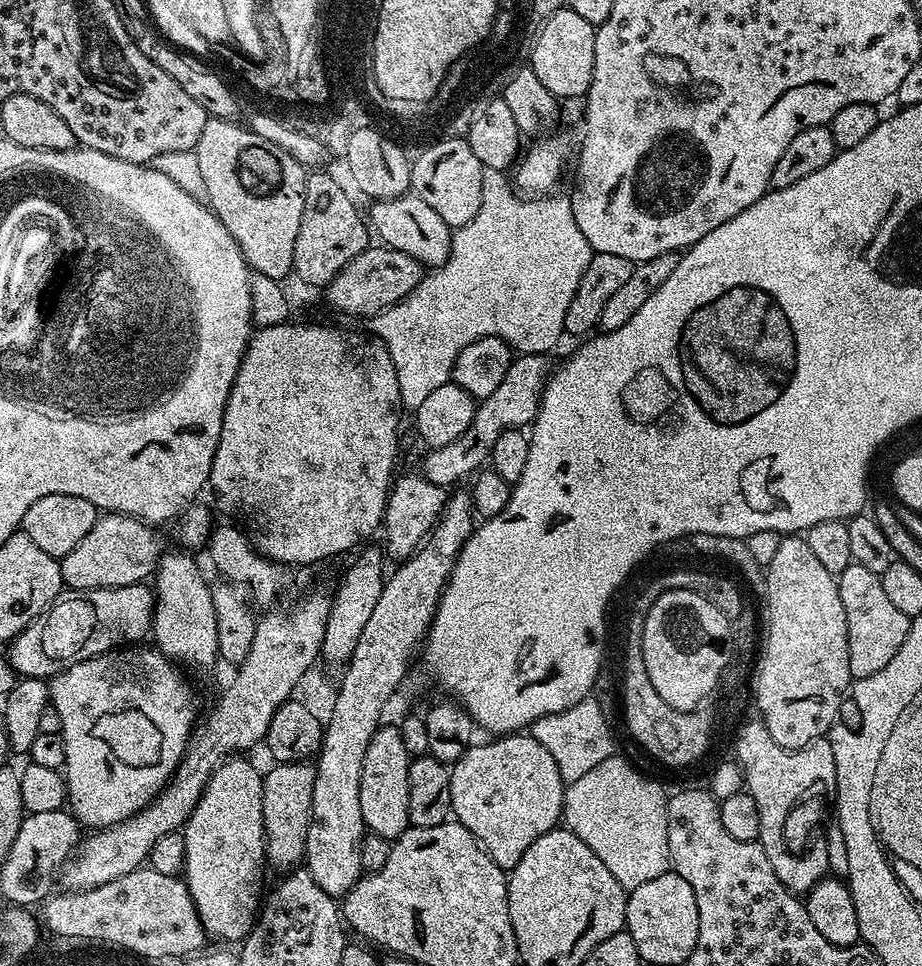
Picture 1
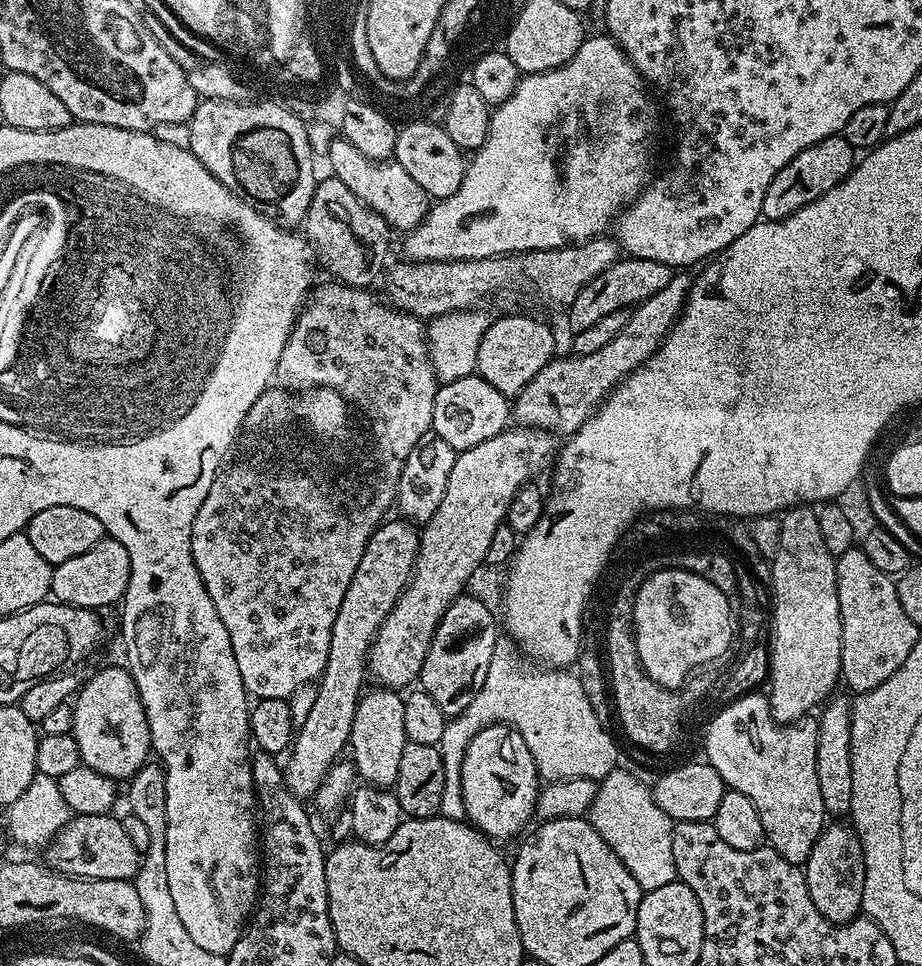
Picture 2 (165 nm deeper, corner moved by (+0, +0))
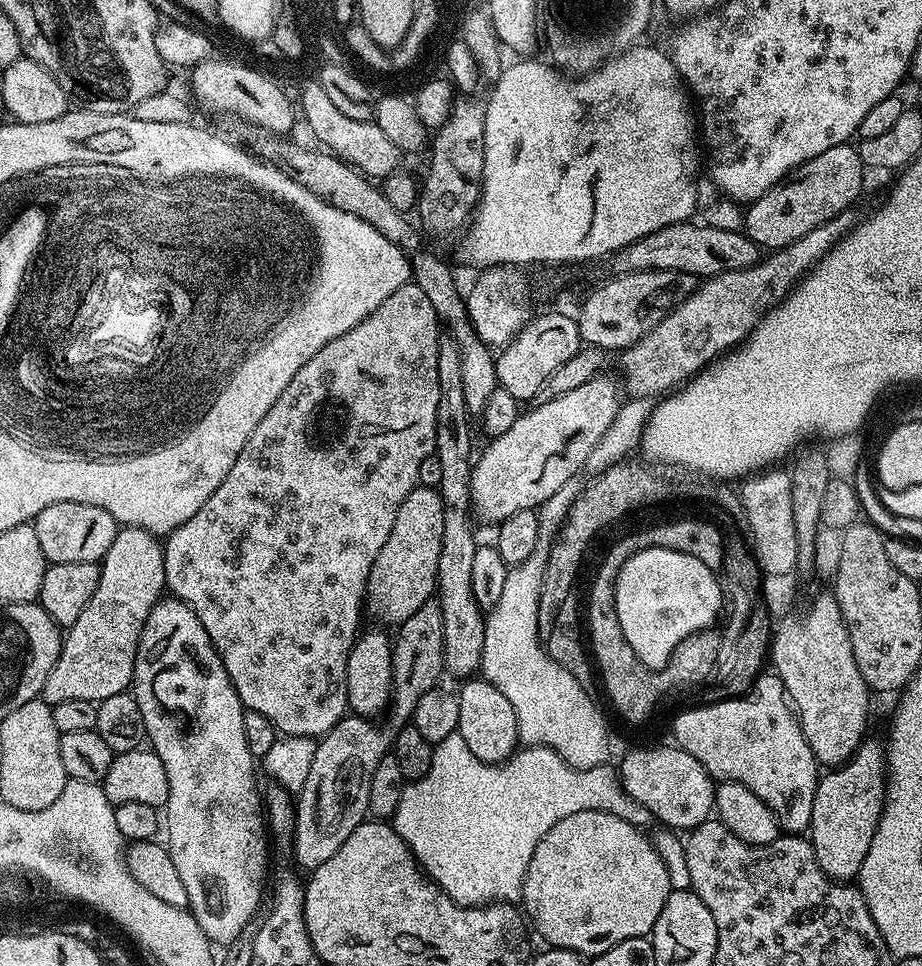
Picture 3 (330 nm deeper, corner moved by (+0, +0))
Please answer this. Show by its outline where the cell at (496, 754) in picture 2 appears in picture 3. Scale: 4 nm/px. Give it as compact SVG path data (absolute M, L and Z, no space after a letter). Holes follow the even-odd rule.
M468 678L458 688L458 730L462 734L462 742L470 746L470 754L487 764L499 764L507 760L517 751L520 735L518 722L514 718L514 706L502 695L489 680Z

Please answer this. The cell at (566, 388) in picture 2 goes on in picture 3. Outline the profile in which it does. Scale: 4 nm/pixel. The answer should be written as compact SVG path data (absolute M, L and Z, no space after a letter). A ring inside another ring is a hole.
M849 210L830 218L830 222L810 230L810 234L802 234L798 242L775 249L769 260L767 257L753 267L707 277L669 316L662 318L654 330L619 353L620 372L624 375L622 384L627 395L632 398L663 397L687 384L717 358L737 347L752 333L760 317L779 304L797 281L856 227L858 216L854 213Z

